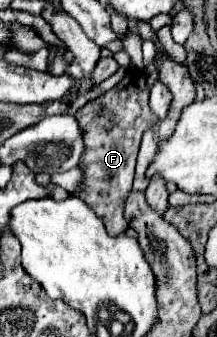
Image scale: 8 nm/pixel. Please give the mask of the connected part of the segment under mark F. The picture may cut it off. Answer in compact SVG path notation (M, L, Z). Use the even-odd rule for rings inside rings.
M126 69L124 79L114 89L106 91L104 95L100 95L100 99L92 103L86 103L74 115L84 137L84 153L78 163L80 171L84 173L84 185L80 185L80 189L76 189L76 193L72 195L80 197L84 203L90 205L90 209L104 221L106 231L112 237L126 233L128 229L128 221L124 217L124 201L132 191L136 155L140 149L142 133L154 129L154 125L158 123L158 117L148 105L148 97L150 87L146 85L146 73ZM98 105L104 107L104 121L92 119L92 115L98 113ZM106 115L110 115L110 121L106 121Z

